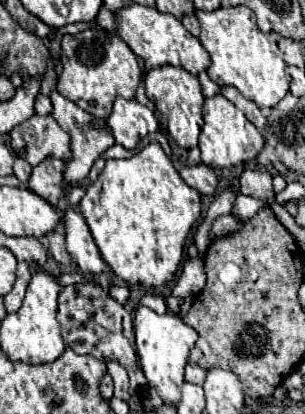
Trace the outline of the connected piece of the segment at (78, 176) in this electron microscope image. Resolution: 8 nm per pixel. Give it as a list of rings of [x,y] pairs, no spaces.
[[[54,90],[54,92],[50,94],[50,100],[52,100],[52,106],[54,106],[52,116],[54,116],[54,118],[58,120],[58,124],[64,126],[64,128],[70,132],[70,136],[72,136],[72,160],[66,162],[64,178],[66,178],[70,184],[74,184],[74,186],[82,186],[82,182],[86,180],[86,176],[88,176],[88,172],[90,172],[94,160],[96,160],[106,148],[110,148],[110,146],[114,144],[114,136],[110,134],[110,128],[108,128],[106,122],[100,122],[100,120],[96,120],[94,116],[90,116],[88,112],[80,110],[72,100],[64,98],[60,92]]]

